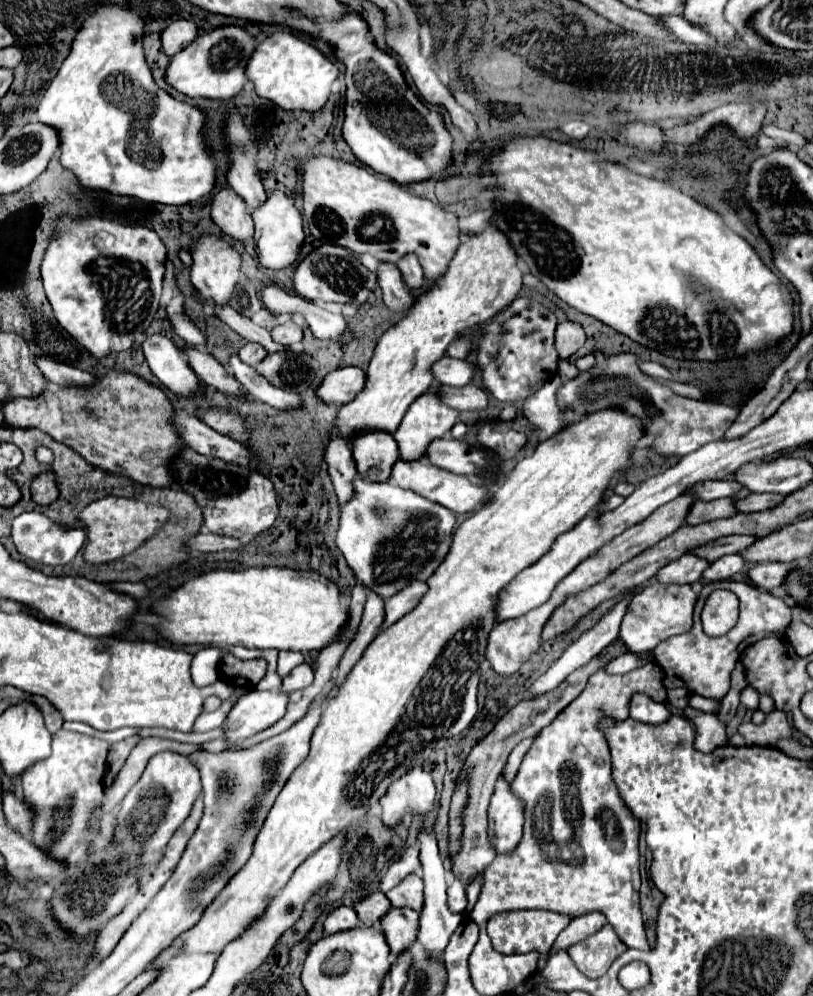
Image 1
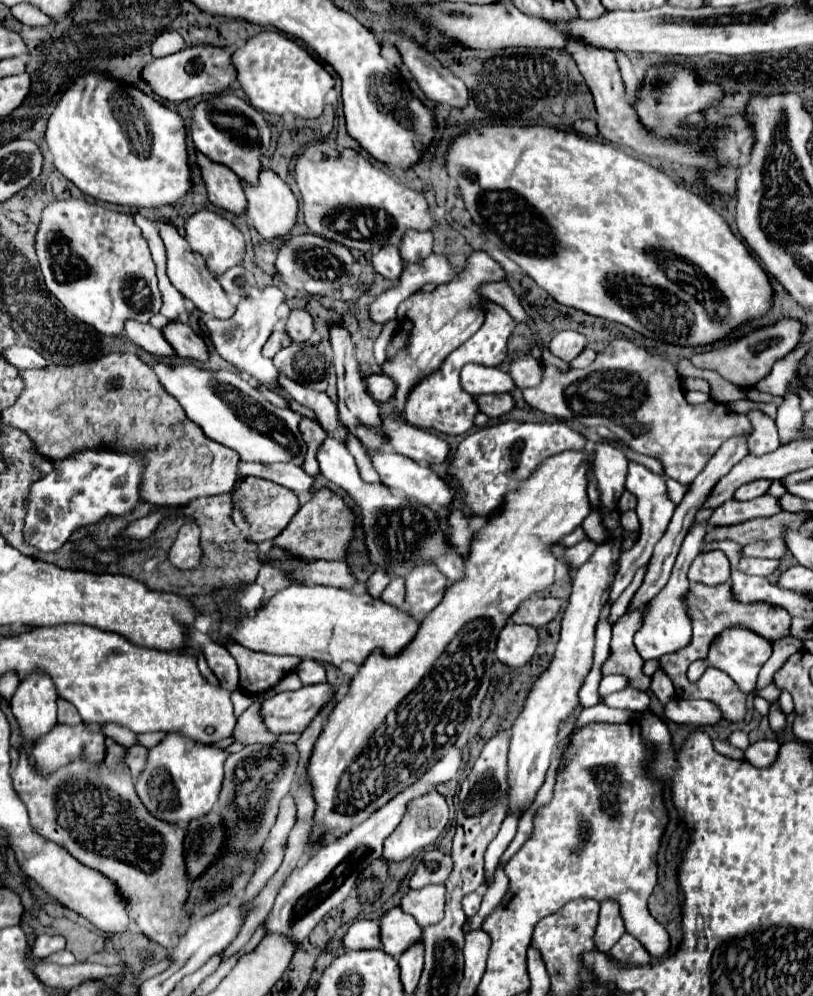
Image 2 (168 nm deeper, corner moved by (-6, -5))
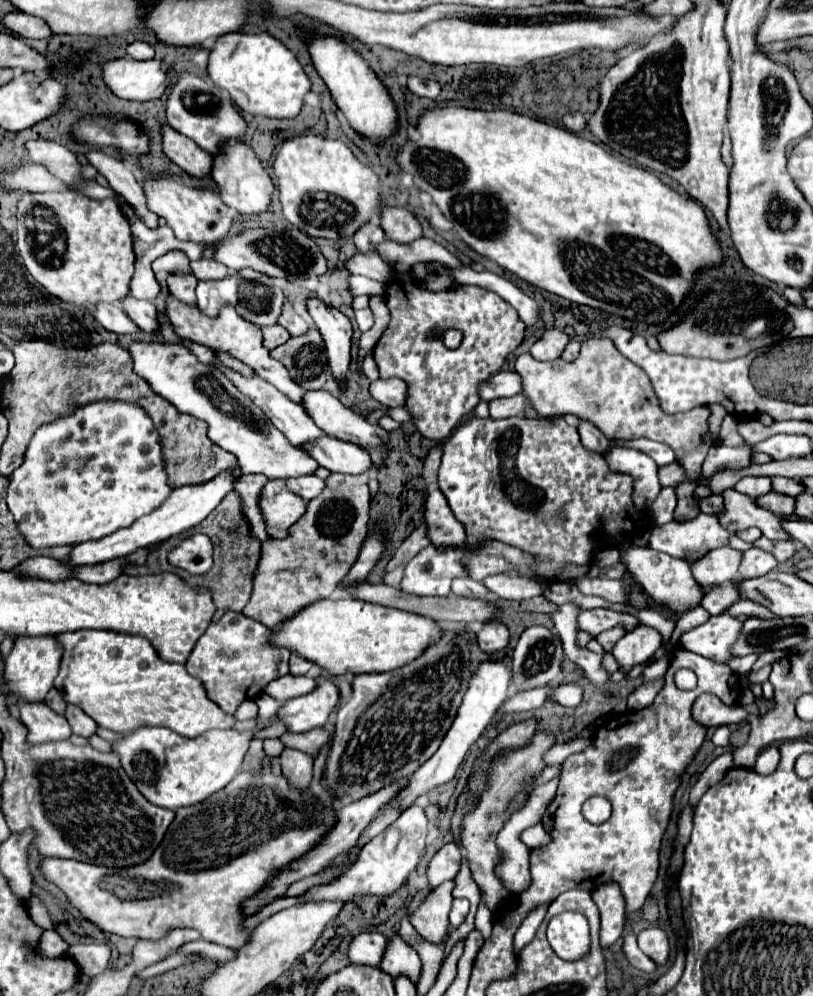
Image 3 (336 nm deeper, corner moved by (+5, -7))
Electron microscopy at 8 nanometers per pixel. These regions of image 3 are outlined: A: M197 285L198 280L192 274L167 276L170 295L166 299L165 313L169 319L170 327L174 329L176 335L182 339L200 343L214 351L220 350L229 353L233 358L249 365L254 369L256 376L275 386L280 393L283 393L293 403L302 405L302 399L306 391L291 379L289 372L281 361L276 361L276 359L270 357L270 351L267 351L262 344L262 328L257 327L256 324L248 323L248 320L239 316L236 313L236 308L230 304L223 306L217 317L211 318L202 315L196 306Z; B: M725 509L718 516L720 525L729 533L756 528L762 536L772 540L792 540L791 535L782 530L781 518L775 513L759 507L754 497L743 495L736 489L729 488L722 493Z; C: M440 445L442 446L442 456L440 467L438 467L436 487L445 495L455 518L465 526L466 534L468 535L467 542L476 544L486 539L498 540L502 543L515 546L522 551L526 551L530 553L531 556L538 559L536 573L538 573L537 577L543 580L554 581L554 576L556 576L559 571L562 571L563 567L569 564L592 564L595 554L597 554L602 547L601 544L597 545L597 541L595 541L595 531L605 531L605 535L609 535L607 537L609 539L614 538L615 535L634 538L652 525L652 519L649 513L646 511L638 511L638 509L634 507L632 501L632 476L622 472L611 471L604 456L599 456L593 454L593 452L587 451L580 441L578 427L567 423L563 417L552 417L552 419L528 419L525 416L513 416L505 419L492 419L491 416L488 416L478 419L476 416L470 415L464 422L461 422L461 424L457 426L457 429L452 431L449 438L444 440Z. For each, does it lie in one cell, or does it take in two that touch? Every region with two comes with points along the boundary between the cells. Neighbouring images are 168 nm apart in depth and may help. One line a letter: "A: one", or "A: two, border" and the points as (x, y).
A: two, border (169, 295), (182, 301), (195, 306)
B: one
C: one

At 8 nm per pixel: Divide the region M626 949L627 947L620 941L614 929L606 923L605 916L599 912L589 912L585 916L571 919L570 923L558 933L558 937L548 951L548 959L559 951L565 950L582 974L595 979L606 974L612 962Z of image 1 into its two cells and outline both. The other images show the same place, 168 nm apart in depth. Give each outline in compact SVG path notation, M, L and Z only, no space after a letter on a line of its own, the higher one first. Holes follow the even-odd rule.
M589 912L585 916L571 919L570 923L558 933L558 937L548 951L548 959L559 951L565 950L565 948L594 934L602 928L603 924L607 924L605 916L599 912Z
M603 924L594 934L565 948L565 952L582 974L595 979L606 974L612 962L626 949L610 924Z

